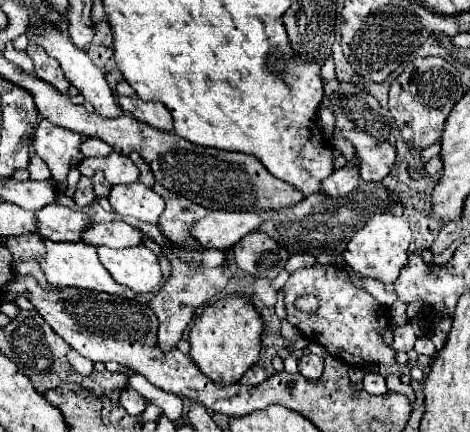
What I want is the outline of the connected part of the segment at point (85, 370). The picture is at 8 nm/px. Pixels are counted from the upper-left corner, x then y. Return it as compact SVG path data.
M74 350L68 352L68 362L72 364L72 368L74 368L76 372L79 372L83 376L87 376L93 371L94 363L86 360L82 354L78 354L78 352L74 352Z

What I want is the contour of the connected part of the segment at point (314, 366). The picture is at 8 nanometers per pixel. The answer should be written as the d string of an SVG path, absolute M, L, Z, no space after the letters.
M306 354L306 356L302 356L300 362L298 362L298 370L300 370L302 376L316 380L316 378L322 376L322 372L324 372L324 358L314 356L314 354Z

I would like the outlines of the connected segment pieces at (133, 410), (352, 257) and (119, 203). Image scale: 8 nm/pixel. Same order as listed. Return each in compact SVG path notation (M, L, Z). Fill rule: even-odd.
M128 388L128 390L122 392L120 404L122 404L122 408L126 408L132 416L138 416L138 414L144 412L144 398L142 398L136 390L132 390L132 388Z
M384 212L384 214L376 216L374 220L368 220L354 234L354 238L346 244L346 250L344 250L342 256L344 256L346 264L352 266L352 270L356 270L364 276L378 278L384 284L388 284L388 282L394 282L398 278L398 272L400 272L402 264L406 264L410 240L412 240L412 232L410 232L410 226L408 226L406 218Z
M142 182L112 186L108 200L118 214L134 216L150 224L158 224L158 216L162 214L162 208L164 208L162 196L158 196L154 190L150 190Z

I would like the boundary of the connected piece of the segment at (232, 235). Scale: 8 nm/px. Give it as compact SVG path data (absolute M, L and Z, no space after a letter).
M212 210L198 224L194 224L192 236L204 248L228 250L246 234L258 230L260 224L262 224L260 212Z

